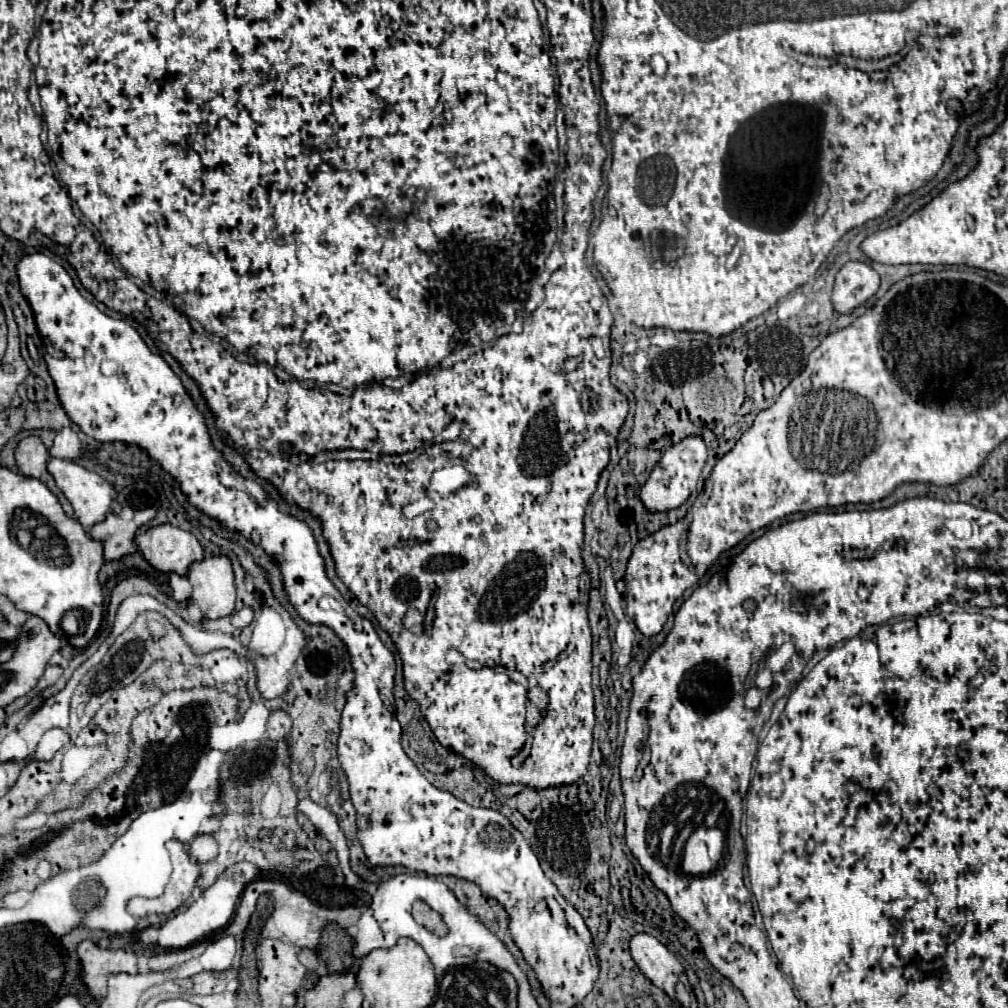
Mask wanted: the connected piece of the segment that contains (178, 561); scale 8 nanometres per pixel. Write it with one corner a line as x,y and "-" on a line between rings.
173,525
151,527
135,543
141,555
161,573
187,575
189,565
203,559
203,547
195,535

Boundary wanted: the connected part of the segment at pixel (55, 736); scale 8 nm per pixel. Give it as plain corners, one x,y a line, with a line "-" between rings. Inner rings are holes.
49,729
49,733
45,733
45,737
39,741
35,757
37,757
37,761
51,761
53,755
69,743
71,743
71,739
65,729

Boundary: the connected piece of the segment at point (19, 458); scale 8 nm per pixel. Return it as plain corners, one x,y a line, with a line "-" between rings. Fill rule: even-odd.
35,435
21,439
15,449
15,461
17,461
19,473
23,473
25,477
35,477
35,479
43,481
47,485
47,489
59,499
65,515
73,517
73,507
69,505
69,501
61,493
61,489
55,485
55,479
47,471
47,457
49,457
49,453
47,453
45,445

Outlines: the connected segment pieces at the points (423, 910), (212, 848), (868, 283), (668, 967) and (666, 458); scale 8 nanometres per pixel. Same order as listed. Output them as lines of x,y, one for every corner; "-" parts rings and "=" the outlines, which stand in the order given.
417,901
413,907
413,915
421,917
421,925
425,929
429,929
435,935
445,935
447,933
447,925
443,923
441,915
437,911
433,911
431,907
427,907
423,901
=
199,835
191,847
189,847
189,855
197,861
197,863
209,863
217,857
217,843
213,839
213,835
=
849,261
841,267
833,287
833,303
839,313
851,313
861,303
841,303
841,299
871,299
879,289
879,275
873,267
=
637,933
631,939
631,955
643,975
671,997
671,987
675,987
683,975
677,957
647,933
=
689,435
677,445
669,447
641,489
641,501
645,503
645,507
649,511
669,511
683,505
699,481
705,459
707,459
707,445
701,435

